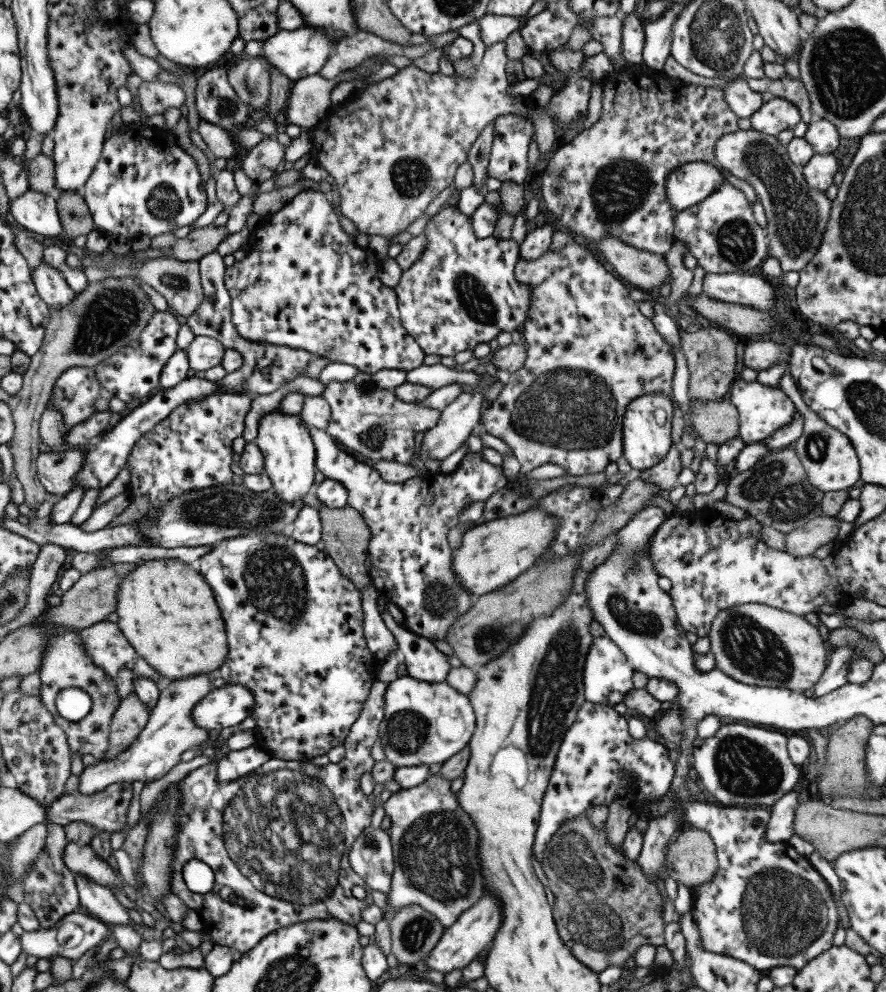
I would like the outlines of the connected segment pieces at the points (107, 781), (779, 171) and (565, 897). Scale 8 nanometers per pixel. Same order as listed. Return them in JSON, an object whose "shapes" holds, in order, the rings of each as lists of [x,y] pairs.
{"shapes":[[[[200,673],[188,676],[182,679],[176,679],[160,692],[158,702],[150,712],[147,725],[136,741],[124,750],[122,754],[118,754],[112,760],[104,760],[97,764],[85,766],[83,773],[79,775],[80,782],[78,784],[78,793],[95,793],[104,790],[106,787],[117,782],[132,783],[140,780],[145,783],[140,794],[140,814],[145,818],[150,808],[159,799],[159,794],[170,784],[176,784],[183,779],[190,771],[219,760],[217,750],[220,745],[216,744],[215,754],[212,757],[204,754],[196,756],[188,762],[180,760],[180,755],[190,748],[196,748],[202,743],[209,741],[208,732],[194,723],[192,710],[211,692],[213,677],[210,673]]],[[[753,128],[750,130],[738,129],[736,132],[724,134],[718,139],[714,154],[716,164],[721,168],[727,168],[730,174],[736,178],[748,182],[754,188],[757,199],[763,204],[768,221],[765,236],[767,244],[772,249],[768,256],[778,261],[778,267],[784,274],[786,272],[800,272],[804,269],[822,243],[822,237],[824,237],[824,231],[828,225],[828,219],[830,219],[832,200],[826,197],[825,192],[812,188],[806,182],[802,166],[795,165],[789,159],[787,148],[777,142],[776,136],[761,133]]],[[[588,815],[564,822],[555,836],[552,836],[544,850],[544,858],[540,862],[548,879],[555,901],[552,907],[556,930],[564,945],[572,955],[588,969],[601,973],[610,966],[621,967],[629,961],[636,950],[646,944],[654,947],[665,946],[660,889],[646,874],[637,862],[624,856],[622,845],[615,848],[608,844],[608,836],[604,828],[596,828]]]]}

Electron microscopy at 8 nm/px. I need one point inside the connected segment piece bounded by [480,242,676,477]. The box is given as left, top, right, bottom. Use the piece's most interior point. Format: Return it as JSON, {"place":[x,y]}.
{"place":[590,351]}

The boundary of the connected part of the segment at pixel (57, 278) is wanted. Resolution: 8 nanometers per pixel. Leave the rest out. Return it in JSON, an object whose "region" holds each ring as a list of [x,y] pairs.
{"region":[[[44,261],[32,271],[32,276],[40,298],[49,305],[59,308],[66,306],[78,295],[66,283],[62,271]]]}

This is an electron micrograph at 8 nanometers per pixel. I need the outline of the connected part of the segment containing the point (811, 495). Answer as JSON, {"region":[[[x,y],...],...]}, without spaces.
{"region":[[[792,448],[771,450],[749,470],[732,478],[727,485],[728,504],[744,509],[748,515],[764,526],[770,526],[785,536],[810,520],[820,517],[820,504],[824,493],[810,485],[805,469]]]}

